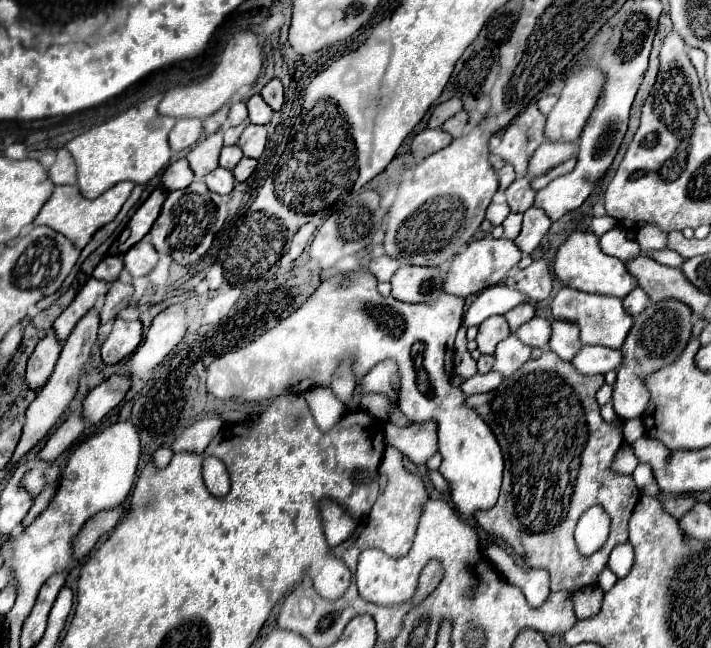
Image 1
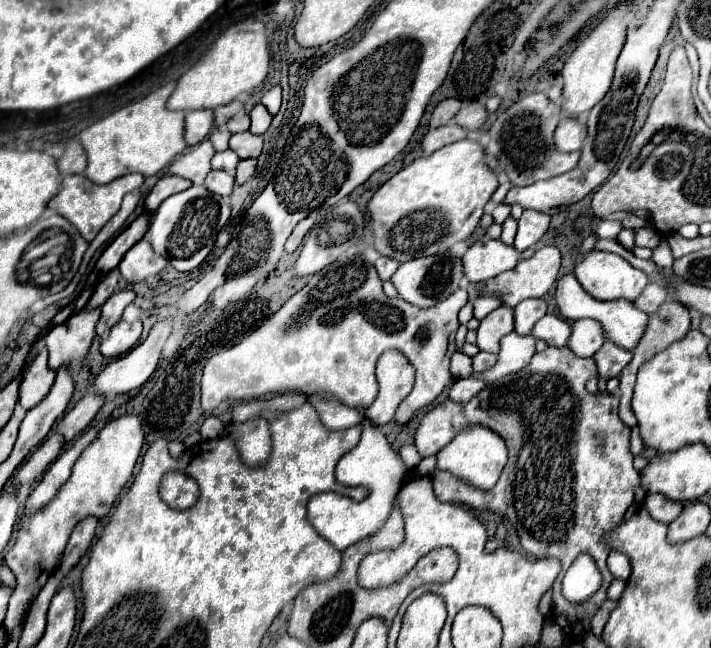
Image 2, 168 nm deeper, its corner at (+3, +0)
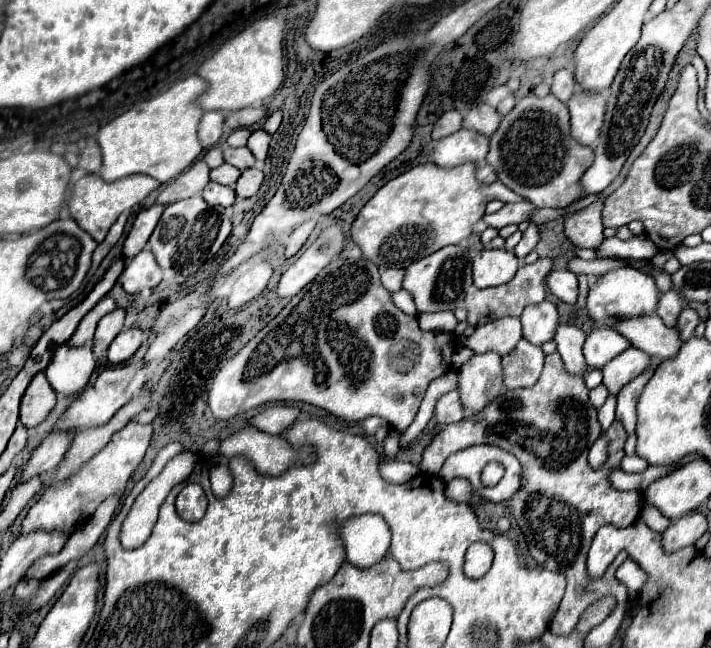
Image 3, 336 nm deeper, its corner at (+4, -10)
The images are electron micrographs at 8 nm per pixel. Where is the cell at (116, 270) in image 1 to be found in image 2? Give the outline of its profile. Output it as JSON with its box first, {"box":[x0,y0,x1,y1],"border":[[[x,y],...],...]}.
{"box":[87,268,119,308],"border":[[[115,268],[115,270],[111,270],[111,272],[107,272],[107,276],[105,278],[101,278],[99,280],[99,284],[95,286],[95,290],[93,290],[93,296],[89,298],[89,302],[87,302],[87,308],[97,308],[97,306],[103,306],[105,304],[105,300],[117,290],[117,282],[119,282],[119,270]]]}

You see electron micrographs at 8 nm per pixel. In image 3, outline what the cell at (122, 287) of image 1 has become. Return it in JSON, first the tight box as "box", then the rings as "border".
{"box":[92,308,124,356],"border":[[[116,308],[114,312],[106,314],[98,322],[98,328],[96,328],[96,334],[94,334],[94,344],[92,344],[92,350],[94,350],[96,356],[106,354],[112,340],[120,334],[122,326],[124,326],[124,310],[122,308]]]}

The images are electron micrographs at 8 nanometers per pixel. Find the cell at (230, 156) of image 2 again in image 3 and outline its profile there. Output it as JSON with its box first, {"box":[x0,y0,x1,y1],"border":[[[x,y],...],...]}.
{"box":[210,164,240,186],"border":[[[222,164],[210,172],[210,180],[224,184],[224,186],[232,186],[238,180],[238,176],[240,176],[240,170],[236,170],[234,166],[228,166],[228,164]]]}

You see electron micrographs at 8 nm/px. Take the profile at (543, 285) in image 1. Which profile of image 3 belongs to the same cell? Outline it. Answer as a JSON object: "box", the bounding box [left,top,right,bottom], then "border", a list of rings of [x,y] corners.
{"box":[466,258,552,328],"border":[[[538,258],[534,264],[526,264],[520,266],[516,276],[502,286],[496,288],[484,288],[484,290],[472,290],[472,294],[468,294],[466,298],[466,310],[468,310],[468,326],[476,328],[482,324],[488,324],[496,318],[502,316],[520,316],[522,310],[530,304],[540,304],[546,298],[546,276],[552,270],[552,260],[550,258]]]}

